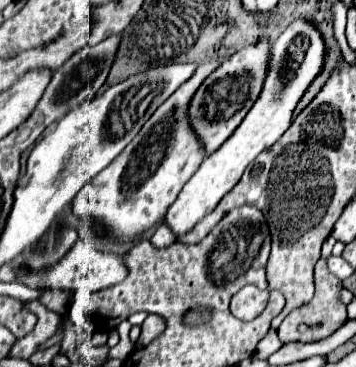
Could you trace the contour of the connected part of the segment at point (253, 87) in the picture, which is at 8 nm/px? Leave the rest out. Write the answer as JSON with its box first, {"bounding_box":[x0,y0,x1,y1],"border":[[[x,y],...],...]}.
{"bounding_box":[189,39,271,155],"border":[[[259,39],[225,59],[197,89],[191,105],[189,105],[189,119],[203,141],[207,155],[217,151],[239,127],[247,111],[253,107],[255,99],[259,99],[259,91],[263,89],[263,79],[267,75],[267,59],[271,57],[269,39]]]}

